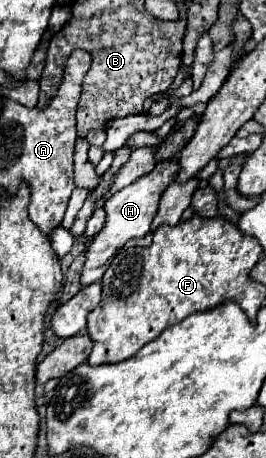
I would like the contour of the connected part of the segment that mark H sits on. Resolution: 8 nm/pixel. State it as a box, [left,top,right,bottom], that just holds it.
[81,160,177,286]

